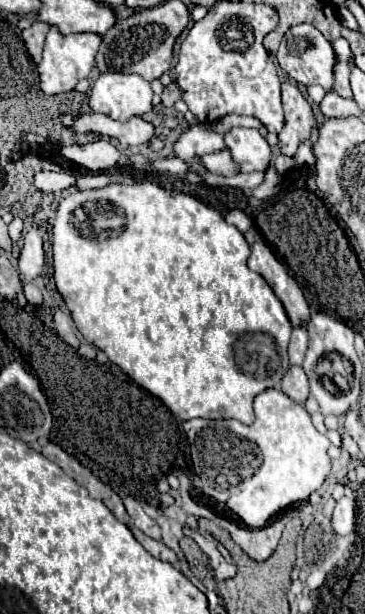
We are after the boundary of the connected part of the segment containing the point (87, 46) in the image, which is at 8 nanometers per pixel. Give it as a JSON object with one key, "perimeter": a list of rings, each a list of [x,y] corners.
{"perimeter":[[[53,25],[45,39],[43,59],[37,65],[41,77],[41,91],[47,95],[55,95],[61,91],[71,91],[75,85],[89,77],[91,69],[95,67],[95,55],[101,45],[101,37],[95,33],[75,33],[75,35],[61,35],[59,29]]]}

